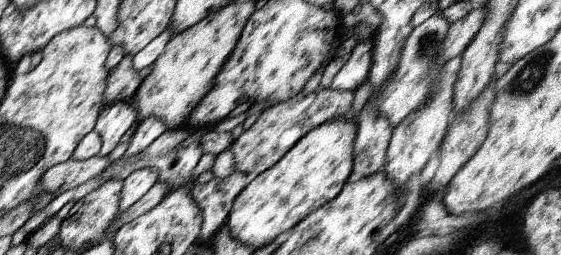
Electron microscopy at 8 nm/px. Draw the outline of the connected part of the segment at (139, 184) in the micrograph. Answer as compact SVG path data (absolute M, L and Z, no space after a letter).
M145 167L145 169L131 173L123 183L119 212L125 213L127 209L131 208L131 205L135 205L147 191L156 185L158 179L159 171L153 167Z

